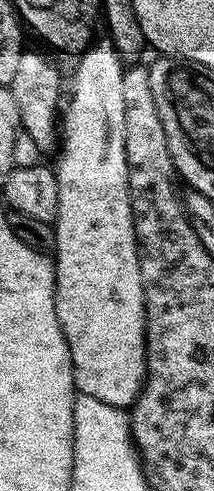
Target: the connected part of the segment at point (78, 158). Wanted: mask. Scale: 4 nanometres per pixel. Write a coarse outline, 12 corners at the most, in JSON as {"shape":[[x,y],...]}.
{"shape":[[125,60],[76,63],[54,272],[79,394],[131,408],[148,357]]}

